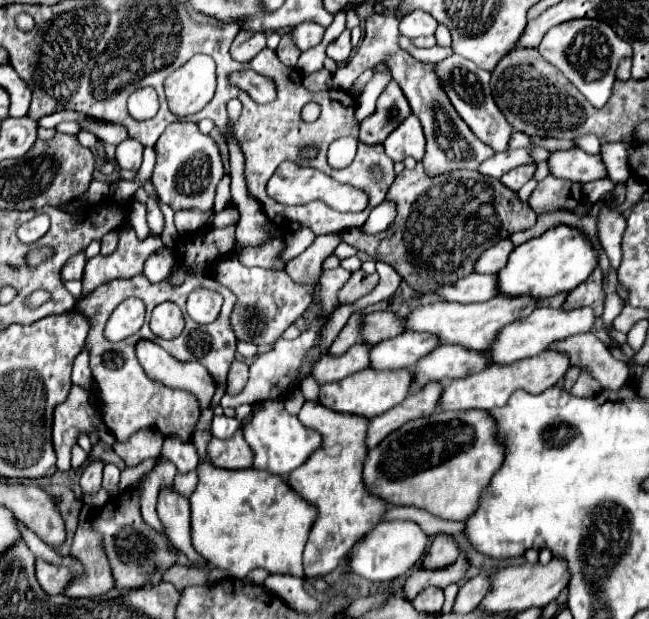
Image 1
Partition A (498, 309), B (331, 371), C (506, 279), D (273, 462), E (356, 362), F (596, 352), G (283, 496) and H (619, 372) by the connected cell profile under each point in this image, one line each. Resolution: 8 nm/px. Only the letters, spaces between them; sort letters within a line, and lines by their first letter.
A
B E
C
D
F H
G

